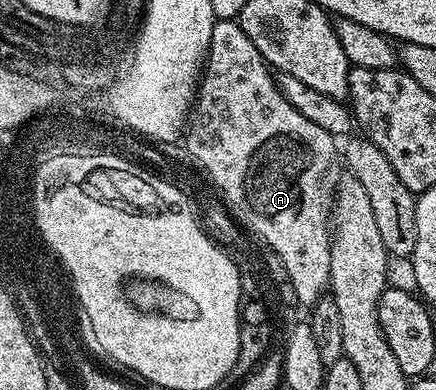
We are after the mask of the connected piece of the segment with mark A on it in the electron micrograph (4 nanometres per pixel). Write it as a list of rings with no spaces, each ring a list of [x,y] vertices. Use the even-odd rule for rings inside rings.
[[[219,19],[212,25],[212,41],[208,45],[208,53],[206,54],[206,62],[204,64],[204,74],[201,76],[198,84],[198,94],[195,98],[194,106],[191,110],[189,119],[192,120],[194,128],[190,130],[189,136],[186,140],[190,143],[191,151],[194,151],[194,155],[196,155],[198,159],[202,159],[202,162],[206,163],[207,168],[210,169],[207,176],[214,176],[214,180],[216,181],[214,187],[217,190],[217,194],[220,196],[221,202],[224,204],[225,210],[227,207],[227,209],[234,214],[231,216],[233,216],[237,222],[248,225],[249,227],[257,227],[258,231],[262,231],[262,234],[266,235],[266,238],[270,239],[270,243],[274,244],[274,247],[278,248],[279,255],[282,255],[283,259],[286,259],[290,275],[293,276],[295,282],[294,286],[298,288],[298,294],[302,297],[302,299],[308,299],[312,304],[317,303],[319,299],[323,298],[323,296],[327,294],[330,286],[330,240],[332,238],[332,223],[330,218],[332,215],[332,195],[328,190],[328,183],[326,187],[326,178],[329,177],[330,170],[334,167],[334,143],[336,143],[335,136],[324,133],[324,129],[320,129],[320,125],[316,125],[314,122],[308,121],[308,117],[303,117],[300,113],[296,113],[296,109],[292,109],[292,105],[288,105],[288,101],[284,97],[284,93],[278,88],[278,81],[272,74],[270,64],[264,61],[264,57],[260,53],[260,49],[256,49],[256,45],[252,45],[252,41],[248,41],[248,33],[244,33],[244,29],[240,29],[238,22],[232,19]]]

